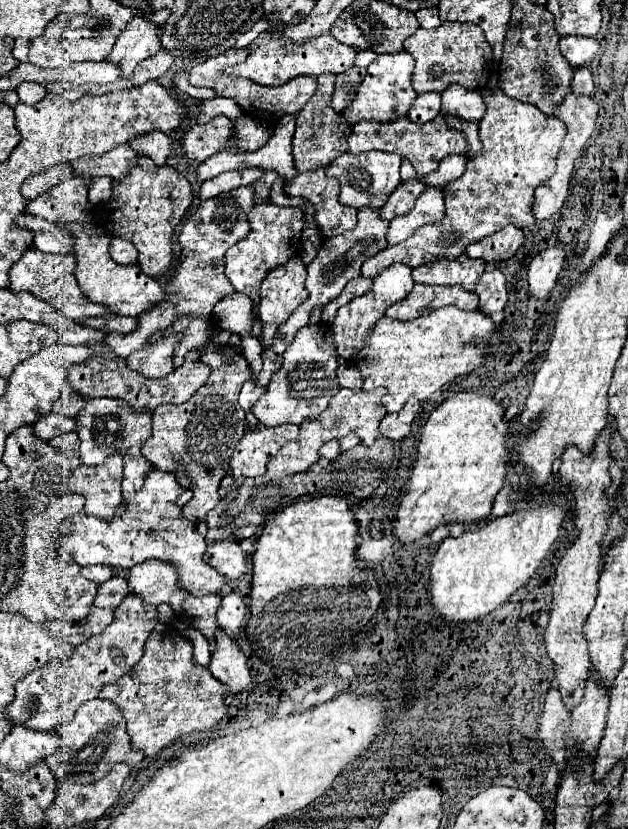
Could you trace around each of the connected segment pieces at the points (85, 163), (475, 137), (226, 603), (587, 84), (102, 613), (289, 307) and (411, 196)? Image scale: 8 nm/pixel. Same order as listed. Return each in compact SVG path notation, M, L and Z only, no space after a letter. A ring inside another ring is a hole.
M125 143L125 145L111 149L109 153L103 153L103 155L97 155L97 157L81 157L77 161L71 161L71 167L73 167L75 175L85 175L85 177L105 177L105 175L109 175L111 179L123 179L129 173L129 167L137 161L137 157L139 157L139 153L133 151Z
M445 117L445 121L447 121L451 127L459 129L459 131L465 135L465 139L467 139L467 143L469 143L469 155L467 155L467 157L473 157L477 151L481 151L477 123L467 123L467 121L461 121L461 119L457 119L457 117Z
M235 591L223 595L221 607L217 611L217 623L219 623L219 627L223 631L227 631L229 635L237 637L239 627L245 621L245 615L247 615L247 607L245 607L241 595L237 595Z
M581 65L575 69L575 77L571 81L571 91L575 95L591 95L593 93L593 75L589 67Z
M93 607L89 617L83 619L77 627L77 635L71 637L71 645L79 645L83 641L87 641L89 637L101 633L109 623L113 621L113 611L111 609L99 609L99 607Z
M295 255L287 265L281 265L277 269L273 269L265 277L265 281L261 285L261 303L259 303L259 315L261 315L261 321L263 321L263 333L261 333L263 349L273 345L273 337L275 337L279 325L285 323L289 319L289 315L307 299L305 277L307 277L307 269L301 263L299 255Z
M419 179L401 181L399 189L395 189L395 193L391 193L391 197L383 205L383 209L379 209L381 217L387 219L387 221L391 221L393 217L409 213L413 209L415 201L419 199L419 195L421 195L423 189L425 189L425 185Z

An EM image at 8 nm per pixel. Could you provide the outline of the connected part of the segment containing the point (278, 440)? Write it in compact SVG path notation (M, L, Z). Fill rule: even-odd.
M247 425L247 433L243 441L235 445L235 453L229 463L231 477L259 477L265 473L265 465L271 457L277 455L285 441L295 439L299 433L297 425L279 425L279 427L259 427L251 429Z

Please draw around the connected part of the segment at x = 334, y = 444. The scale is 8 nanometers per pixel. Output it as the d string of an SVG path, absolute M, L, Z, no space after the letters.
M337 439L327 441L327 443L319 449L319 455L325 457L325 459L329 459L329 461L333 461L339 453L341 453L341 449L339 449L339 441L337 441Z

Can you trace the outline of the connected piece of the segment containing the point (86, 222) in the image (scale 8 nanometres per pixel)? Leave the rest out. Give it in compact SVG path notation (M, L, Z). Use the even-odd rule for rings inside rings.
M71 177L71 179L55 185L53 189L49 189L41 197L29 201L25 207L25 213L53 221L73 237L73 255L77 259L75 277L77 277L77 283L83 289L83 293L87 293L87 297L93 303L99 303L117 315L137 317L139 313L151 309L155 303L159 303L159 299L165 295L165 287L159 285L153 277L147 277L139 269L139 265L119 265L111 259L111 255L109 255L111 235L105 233L107 231L105 219L89 203L87 191L89 191L87 185L83 185L83 181L79 181L79 177Z

